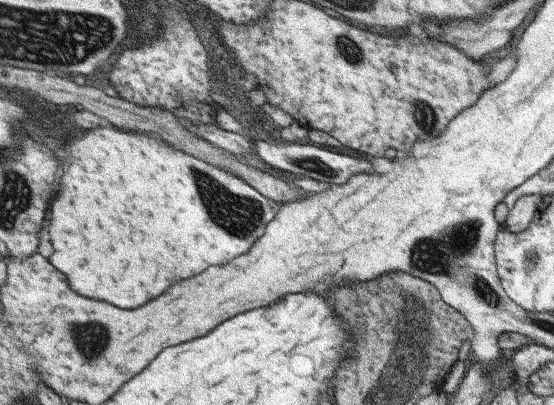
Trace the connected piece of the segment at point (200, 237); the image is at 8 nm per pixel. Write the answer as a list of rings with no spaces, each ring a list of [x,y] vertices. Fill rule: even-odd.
[[[92,128],[86,132],[82,138],[76,138],[74,144],[68,148],[68,158],[64,158],[64,176],[62,184],[56,192],[56,198],[52,202],[52,222],[50,222],[50,236],[54,244],[54,252],[50,257],[50,262],[68,274],[72,286],[80,290],[80,294],[96,300],[106,300],[112,302],[114,306],[120,308],[138,308],[144,306],[146,302],[154,300],[156,296],[164,294],[174,282],[182,278],[192,278],[196,274],[202,274],[206,268],[212,264],[226,264],[232,258],[246,254],[254,242],[264,234],[264,224],[274,217],[270,204],[266,197],[262,196],[256,187],[250,186],[246,180],[238,177],[234,173],[222,167],[218,167],[196,155],[188,154],[186,151],[176,149],[172,143],[168,143],[164,138],[154,134],[137,132],[120,132],[116,128]]]

